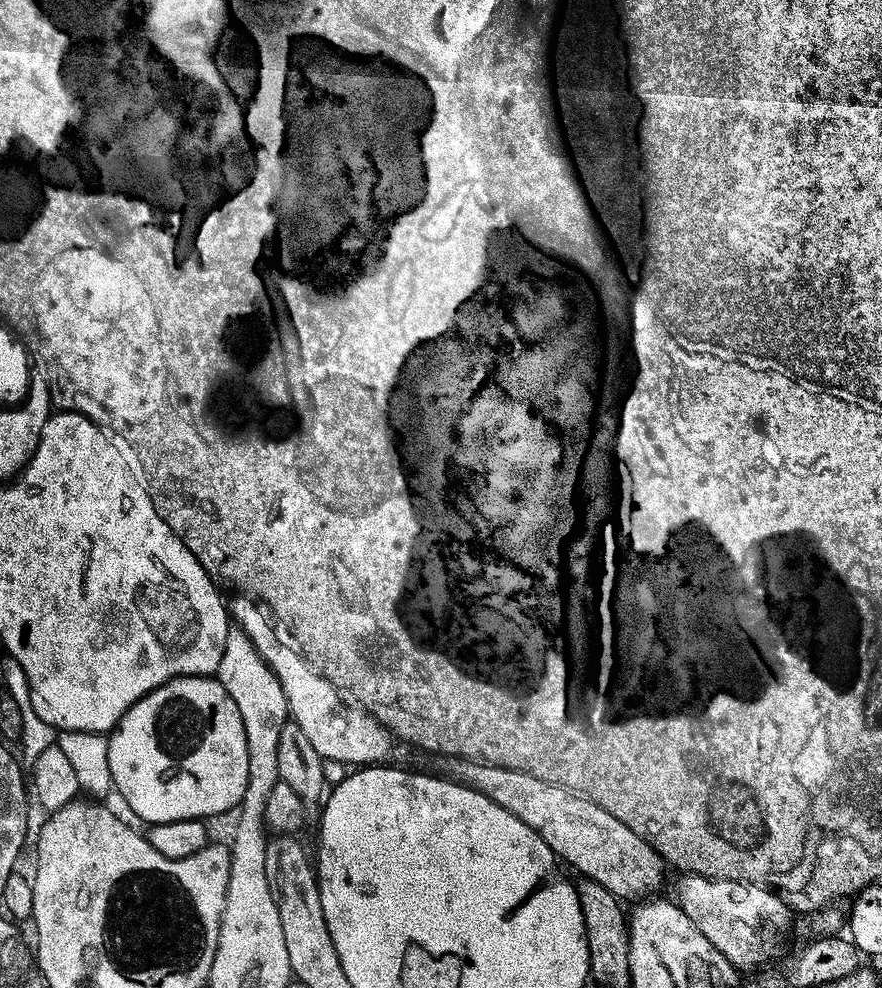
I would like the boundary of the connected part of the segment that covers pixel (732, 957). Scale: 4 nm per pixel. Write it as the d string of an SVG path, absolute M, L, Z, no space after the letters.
M684 874L679 877L681 880L676 884L676 896L680 909L686 914L686 918L690 918L690 922L694 922L694 926L698 926L698 930L702 930L702 934L706 934L706 938L714 946L714 950L718 950L724 957L726 957L731 964L743 966L749 964L750 967L759 969L761 966L769 963L768 955L772 952L772 932L784 932L792 924L792 916L794 912L791 907L777 893L773 892L771 888L763 888L760 884L747 884L741 880L712 880L708 876L693 876L691 874Z

